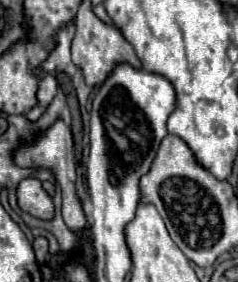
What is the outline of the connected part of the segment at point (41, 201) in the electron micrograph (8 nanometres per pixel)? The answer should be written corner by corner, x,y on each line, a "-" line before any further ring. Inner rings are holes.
34,177
22,179
16,187
16,197
18,197
18,205
22,211
26,211
34,217
40,217
40,219
52,217
52,211
54,211
52,199
42,189
38,179
34,179

